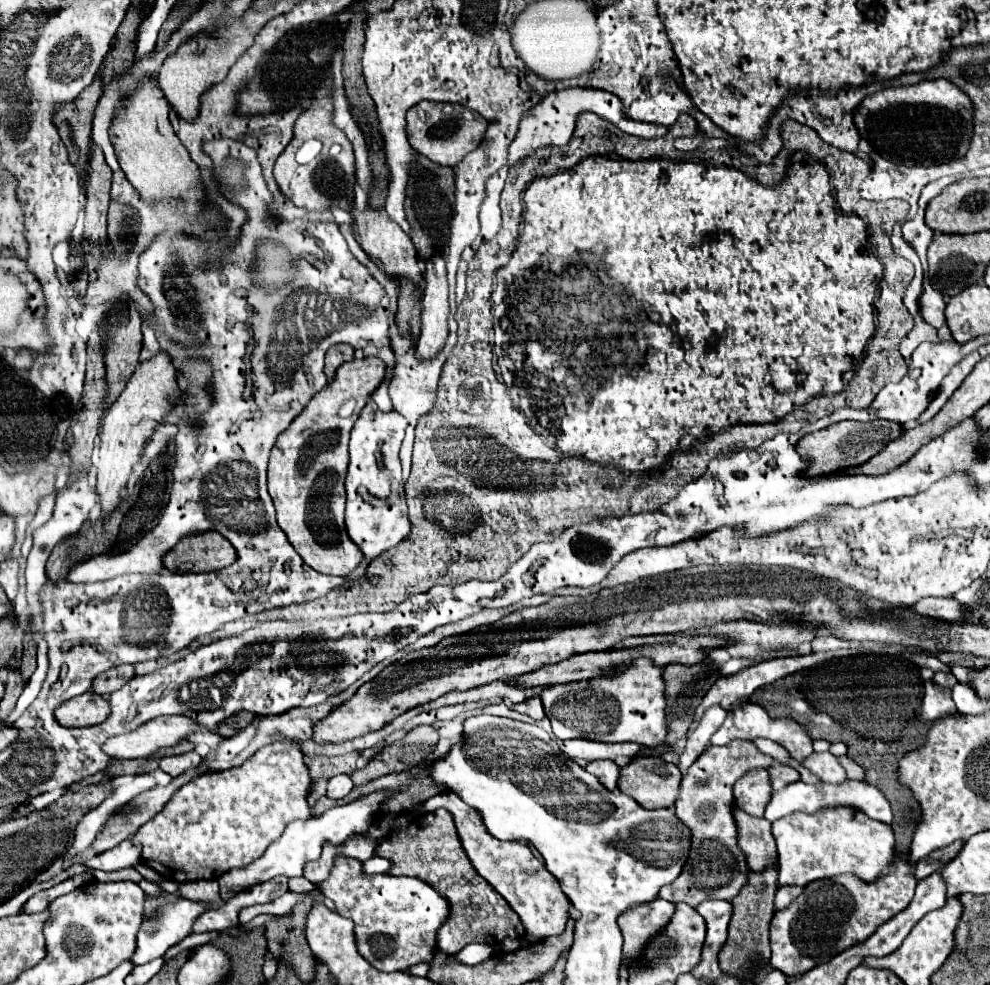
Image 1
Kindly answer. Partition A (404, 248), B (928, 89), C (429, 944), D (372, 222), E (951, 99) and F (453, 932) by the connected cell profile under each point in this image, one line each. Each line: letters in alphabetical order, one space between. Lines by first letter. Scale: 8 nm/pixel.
A D
B E
C
F

